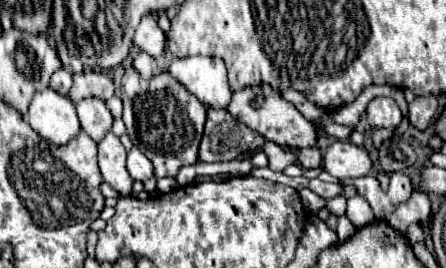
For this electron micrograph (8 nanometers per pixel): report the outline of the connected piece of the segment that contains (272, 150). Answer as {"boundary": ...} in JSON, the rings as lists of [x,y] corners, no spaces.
{"boundary":[[[265,143],[263,151],[269,157],[269,169],[275,173],[281,173],[287,165],[295,163],[295,151],[285,151],[277,143]]]}

